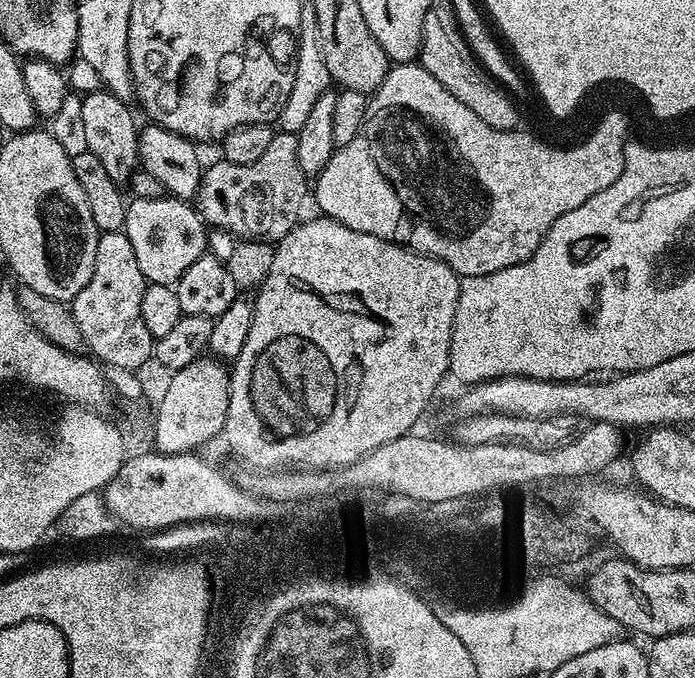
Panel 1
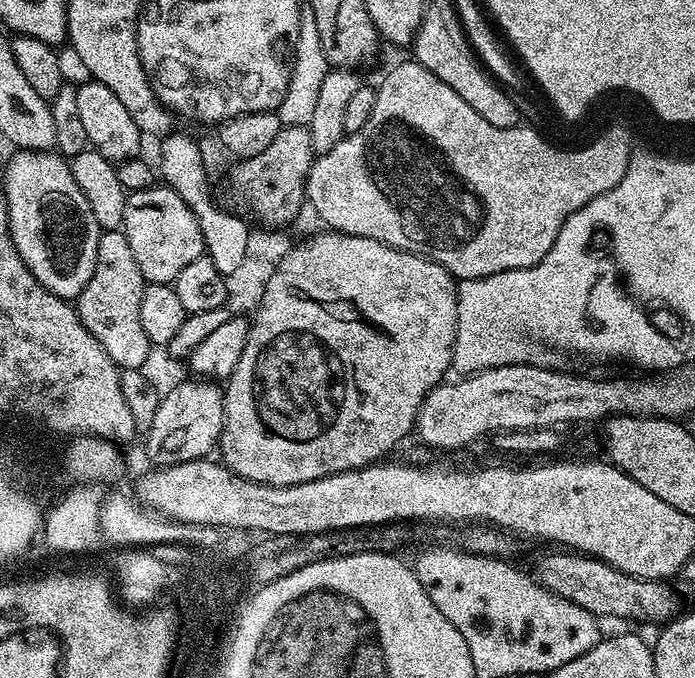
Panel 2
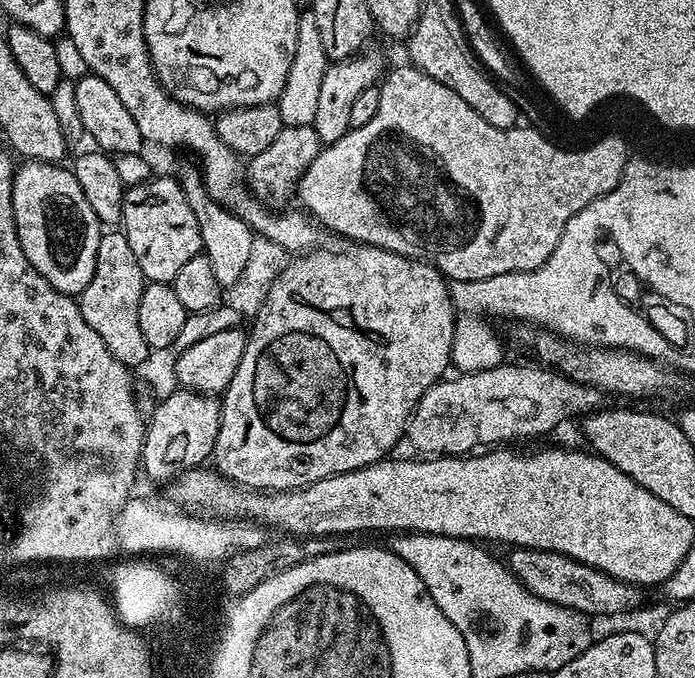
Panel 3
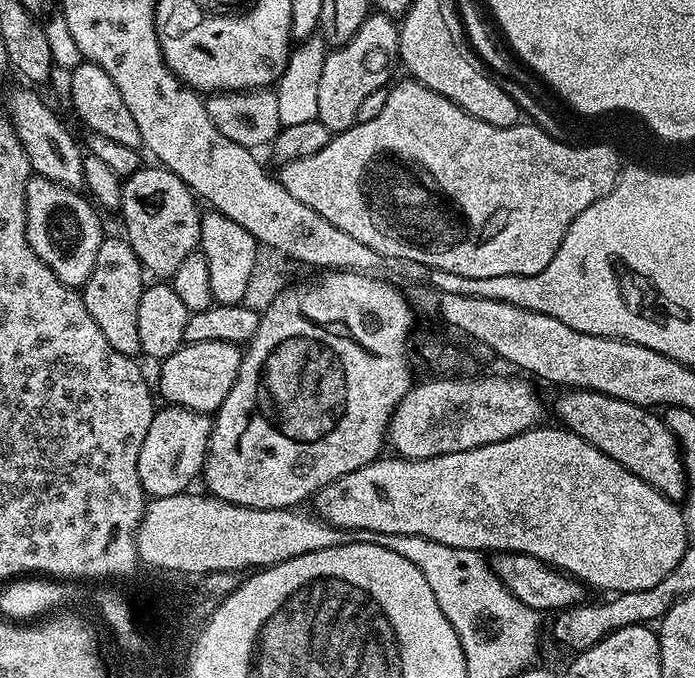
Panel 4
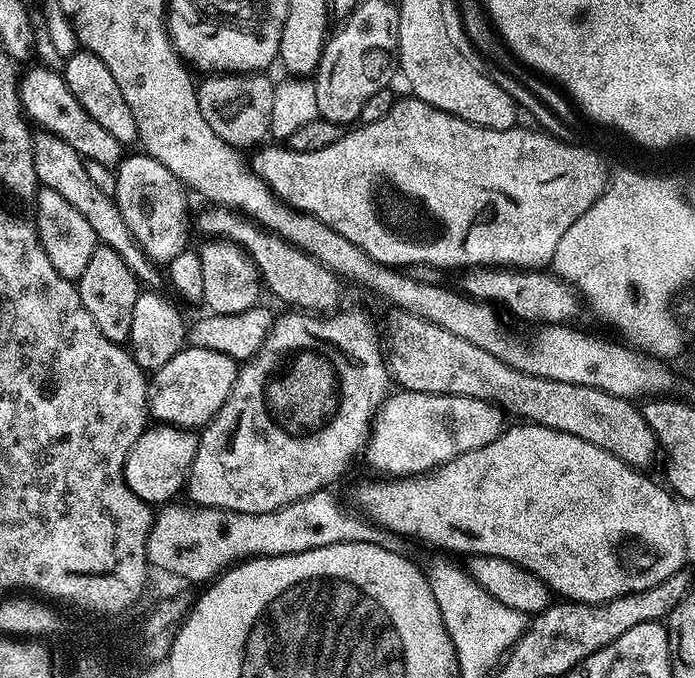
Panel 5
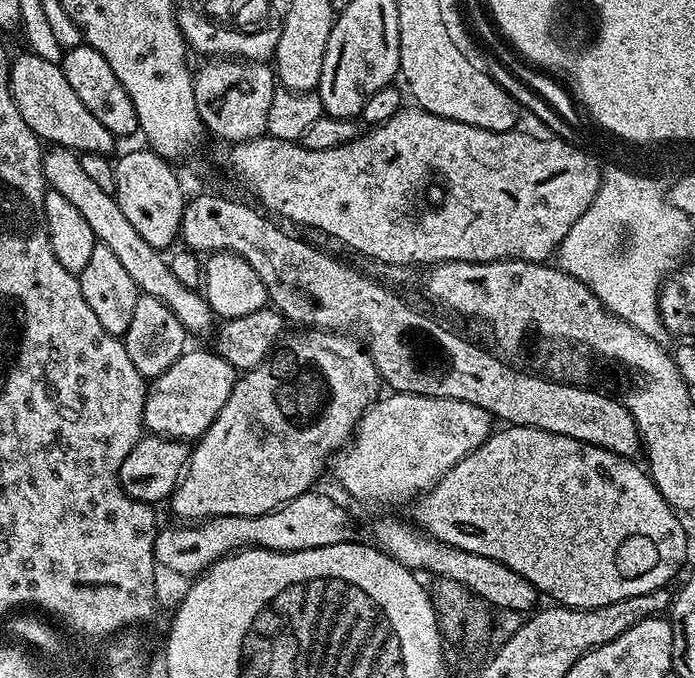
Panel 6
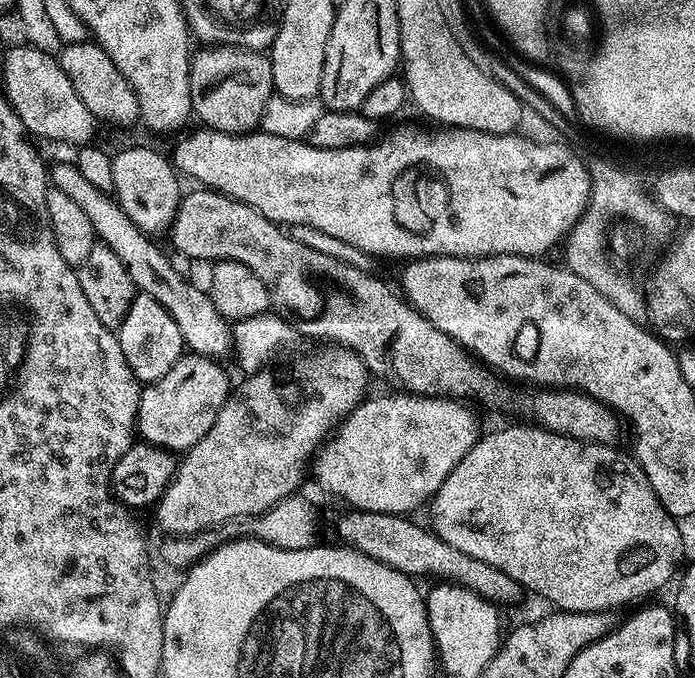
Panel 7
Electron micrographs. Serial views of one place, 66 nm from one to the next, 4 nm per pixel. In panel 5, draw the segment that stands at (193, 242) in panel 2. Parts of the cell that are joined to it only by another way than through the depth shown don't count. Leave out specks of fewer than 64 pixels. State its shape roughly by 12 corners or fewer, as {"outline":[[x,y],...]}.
{"outline":[[125,155],[116,205],[153,262],[189,247],[188,196],[162,162]]}

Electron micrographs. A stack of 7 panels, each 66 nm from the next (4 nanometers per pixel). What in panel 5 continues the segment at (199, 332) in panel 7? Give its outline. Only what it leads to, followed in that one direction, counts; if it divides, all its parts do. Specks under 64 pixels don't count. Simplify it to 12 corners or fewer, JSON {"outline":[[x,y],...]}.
{"outline":[[40,130],[32,153],[39,187],[62,194],[97,241],[118,250],[141,285],[157,265],[132,239],[115,199],[86,161]]}

